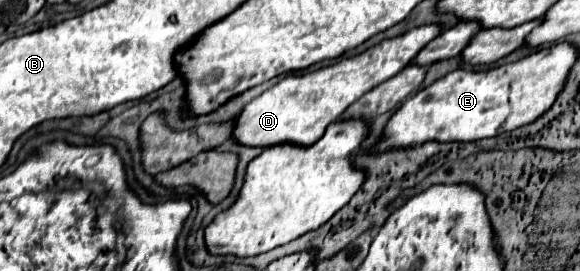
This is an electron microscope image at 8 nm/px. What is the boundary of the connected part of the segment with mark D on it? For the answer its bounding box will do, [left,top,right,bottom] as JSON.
[233,24,443,146]

